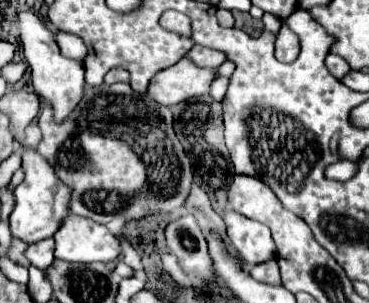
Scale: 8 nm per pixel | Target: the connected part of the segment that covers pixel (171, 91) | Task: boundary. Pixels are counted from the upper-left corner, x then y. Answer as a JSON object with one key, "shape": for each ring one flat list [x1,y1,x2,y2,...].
{"shape":[[184,57,176,65,158,71,158,75,150,79,146,93,160,105,174,105,196,95,206,95,214,77,214,69,200,69]]}

